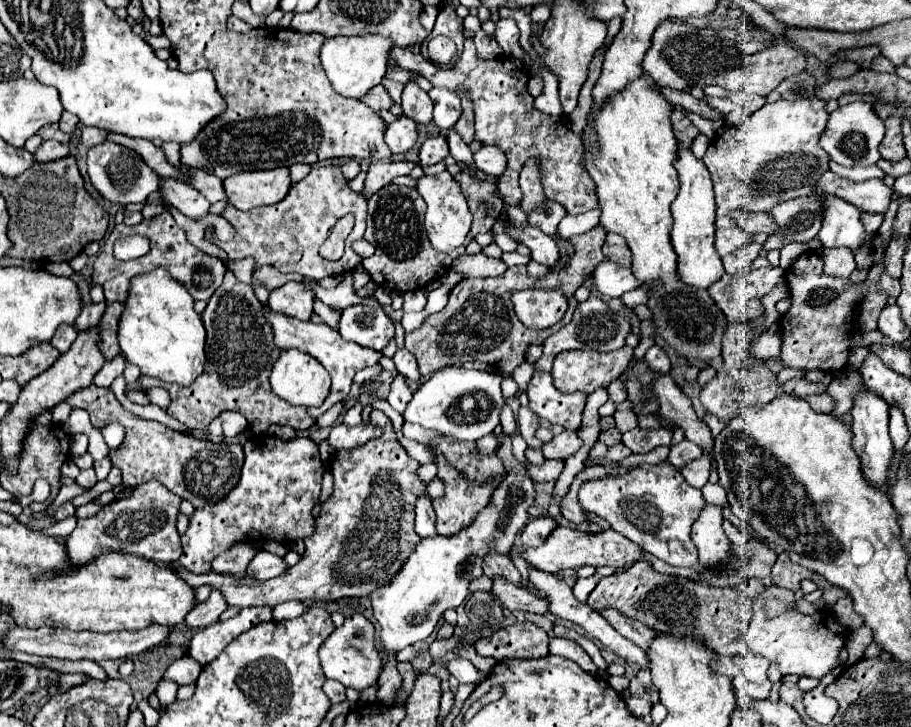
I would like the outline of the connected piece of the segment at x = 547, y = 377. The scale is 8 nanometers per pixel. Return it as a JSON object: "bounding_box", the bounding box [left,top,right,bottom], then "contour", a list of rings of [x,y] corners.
{"bounding_box":[527,372,587,432],"contour":[[[537,372],[527,386],[527,396],[529,408],[537,416],[547,418],[551,424],[561,424],[569,432],[577,432],[581,428],[583,410],[587,404],[585,392],[559,392],[549,372]]]}

